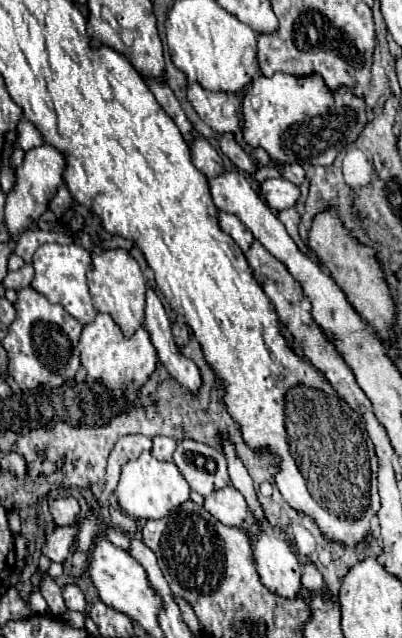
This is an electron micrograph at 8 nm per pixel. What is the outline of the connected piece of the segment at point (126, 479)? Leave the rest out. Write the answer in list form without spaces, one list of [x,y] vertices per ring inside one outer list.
[[[144,452],[136,460],[128,460],[122,466],[120,480],[116,486],[116,500],[120,510],[132,518],[144,518],[144,520],[164,518],[170,510],[178,508],[188,498],[190,498],[190,486],[174,462],[160,462],[150,452]]]

